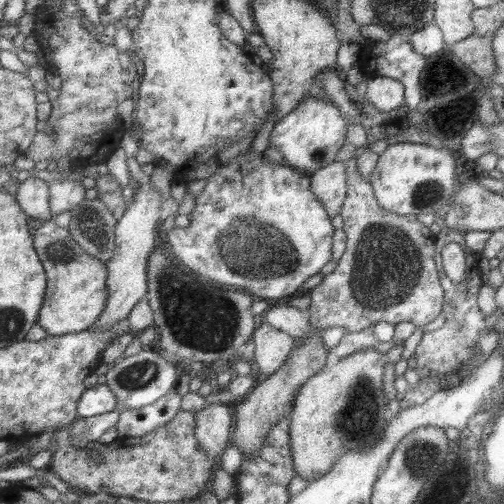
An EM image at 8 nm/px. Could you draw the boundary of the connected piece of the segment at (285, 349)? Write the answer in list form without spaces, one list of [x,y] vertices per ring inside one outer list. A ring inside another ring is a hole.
[[[265,320],[260,327],[255,328],[252,340],[255,346],[252,363],[260,378],[268,377],[278,371],[290,357],[296,342],[291,334],[278,330]]]

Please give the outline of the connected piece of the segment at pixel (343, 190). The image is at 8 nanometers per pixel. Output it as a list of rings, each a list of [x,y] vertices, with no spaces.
[[[335,161],[310,176],[312,193],[323,203],[330,218],[341,213],[347,196],[346,166],[346,162]]]

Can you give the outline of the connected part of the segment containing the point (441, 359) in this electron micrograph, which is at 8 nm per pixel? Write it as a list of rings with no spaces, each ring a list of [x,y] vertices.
[[[447,226],[435,236],[437,248],[435,257],[437,266],[440,268],[439,280],[445,291],[442,313],[446,316],[446,321],[440,329],[424,333],[420,343],[418,343],[418,347],[416,347],[415,357],[417,358],[417,364],[414,369],[419,375],[419,380],[414,388],[406,392],[404,399],[410,405],[424,404],[430,397],[434,396],[434,393],[452,388],[452,386],[457,387],[462,384],[462,381],[468,375],[472,375],[480,367],[473,365],[473,361],[482,354],[482,350],[478,345],[479,338],[492,329],[492,327],[487,328],[486,324],[484,324],[485,317],[477,303],[481,287],[484,284],[478,268],[478,252],[467,249],[467,290],[461,292],[458,288],[446,288],[446,274],[442,272],[443,259],[441,258],[441,252],[449,242],[457,242],[464,245],[463,233],[458,232],[458,230],[452,230],[452,228]]]

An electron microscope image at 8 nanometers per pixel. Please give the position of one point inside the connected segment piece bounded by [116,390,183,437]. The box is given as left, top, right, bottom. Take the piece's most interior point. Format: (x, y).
(137, 422)

